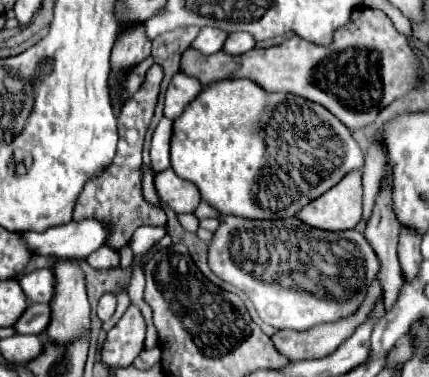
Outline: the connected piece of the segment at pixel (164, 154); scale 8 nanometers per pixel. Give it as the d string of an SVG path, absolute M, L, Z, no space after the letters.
M162 118L160 124L154 130L152 146L150 146L150 158L156 172L162 172L170 168L170 136L172 136L172 124L174 120Z

